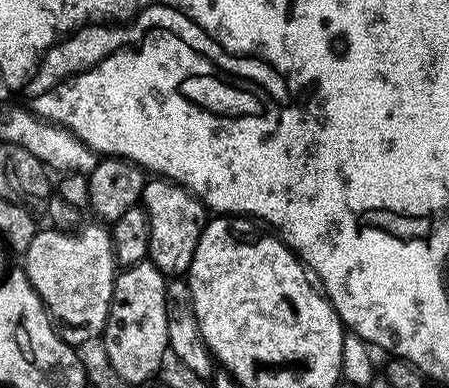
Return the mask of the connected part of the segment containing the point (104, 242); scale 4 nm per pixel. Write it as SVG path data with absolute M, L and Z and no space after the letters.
M93 222L77 228L76 233L39 229L24 253L24 270L32 289L41 297L51 320L58 325L63 323L57 328L58 335L71 345L101 336L112 301L116 274L112 241L109 230L101 222Z

